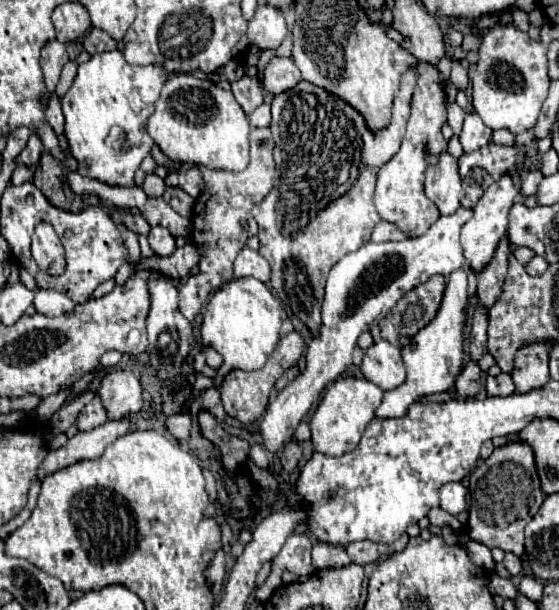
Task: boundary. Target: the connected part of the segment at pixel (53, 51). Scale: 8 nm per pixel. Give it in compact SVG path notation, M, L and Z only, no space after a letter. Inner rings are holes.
M48 40L42 46L42 54L40 54L40 66L44 72L44 82L46 82L46 92L44 92L44 104L48 102L48 96L54 92L58 78L60 78L60 70L62 66L68 62L68 52L66 52L66 44L60 40Z

